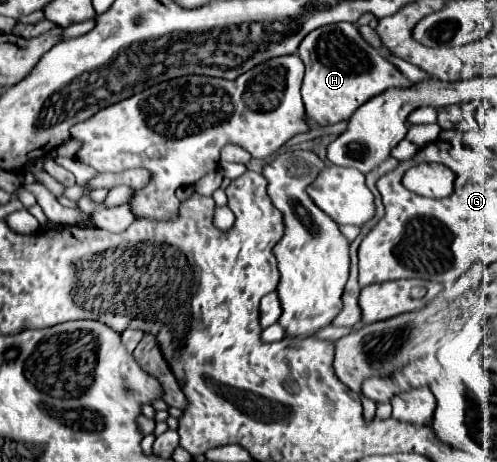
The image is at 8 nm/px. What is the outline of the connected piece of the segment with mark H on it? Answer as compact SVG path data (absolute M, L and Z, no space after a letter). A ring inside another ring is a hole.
M333 23L311 31L299 45L297 55L305 65L305 79L301 87L305 115L315 125L335 125L347 121L357 107L389 87L413 85L403 73L381 57L351 23Z

